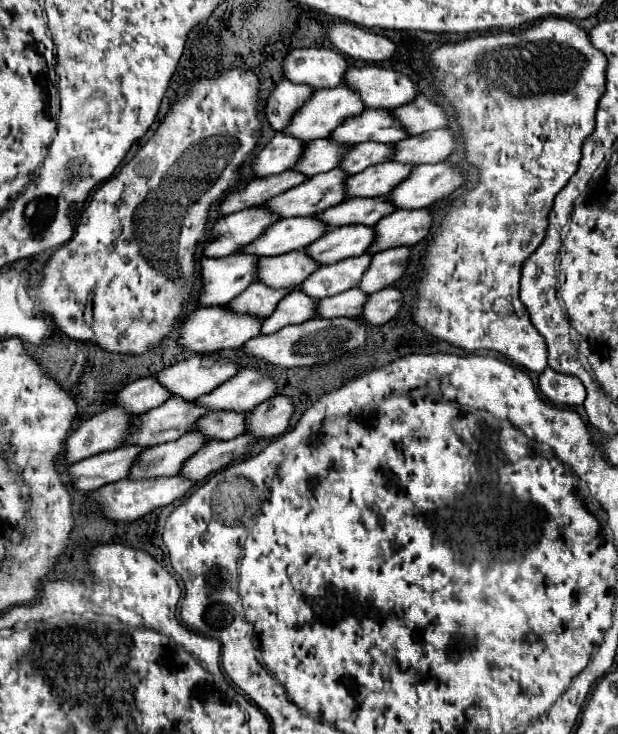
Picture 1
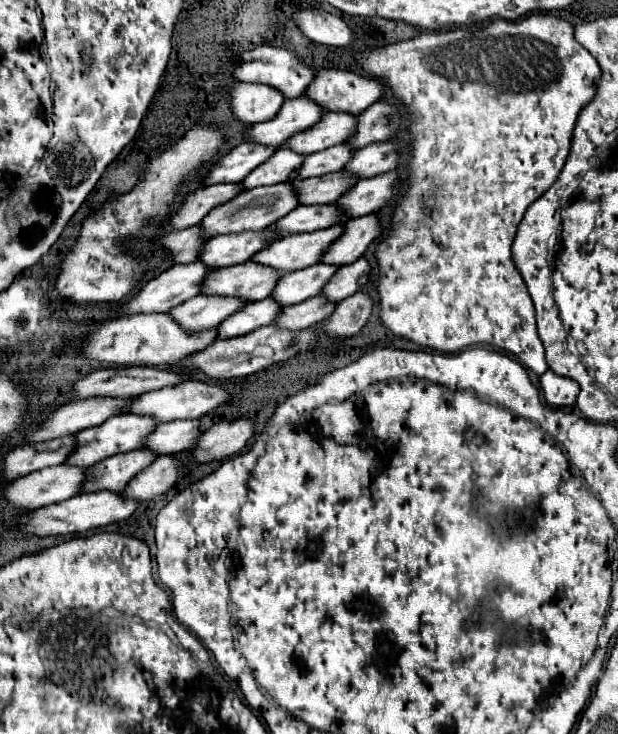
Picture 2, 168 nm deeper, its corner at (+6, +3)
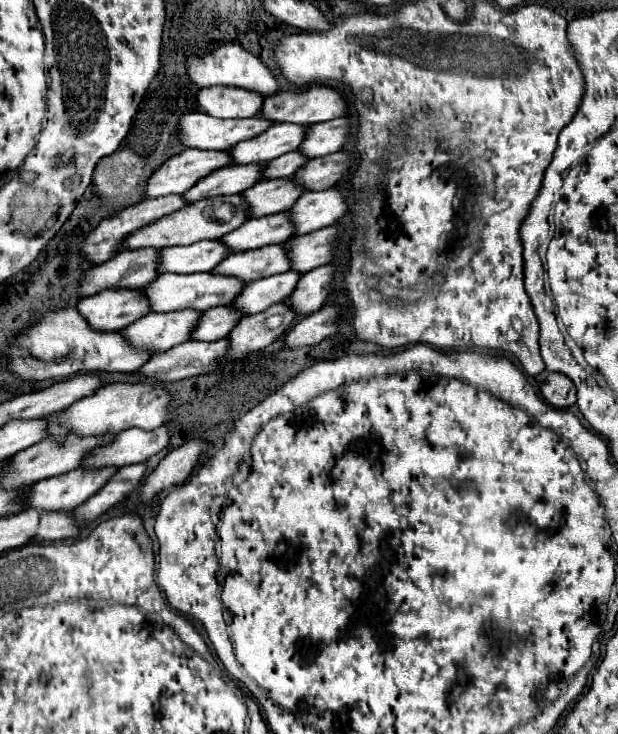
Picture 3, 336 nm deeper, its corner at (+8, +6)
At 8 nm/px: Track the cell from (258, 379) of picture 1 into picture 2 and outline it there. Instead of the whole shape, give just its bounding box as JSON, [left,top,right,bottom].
[124,380,230,424]

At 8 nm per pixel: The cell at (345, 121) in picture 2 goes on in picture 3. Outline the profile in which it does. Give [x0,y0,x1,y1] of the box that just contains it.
[230,125,308,163]

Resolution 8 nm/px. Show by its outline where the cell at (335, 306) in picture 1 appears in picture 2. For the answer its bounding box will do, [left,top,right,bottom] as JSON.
[274,296,334,330]

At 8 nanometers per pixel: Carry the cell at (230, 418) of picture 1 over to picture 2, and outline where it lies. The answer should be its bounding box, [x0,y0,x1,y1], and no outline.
[144,420,200,454]

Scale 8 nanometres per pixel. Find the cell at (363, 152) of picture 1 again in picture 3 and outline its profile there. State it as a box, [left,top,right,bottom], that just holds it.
[264,151,308,179]

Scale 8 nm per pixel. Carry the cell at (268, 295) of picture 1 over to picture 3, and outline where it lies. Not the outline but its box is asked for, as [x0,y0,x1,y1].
[122,309,200,353]

